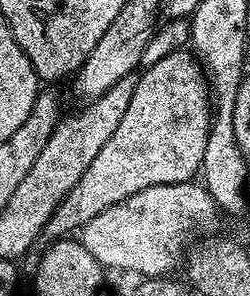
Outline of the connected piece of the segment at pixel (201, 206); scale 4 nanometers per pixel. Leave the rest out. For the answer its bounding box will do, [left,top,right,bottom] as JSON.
[79,181,219,276]

